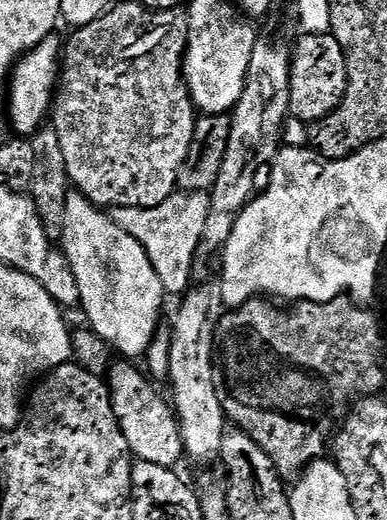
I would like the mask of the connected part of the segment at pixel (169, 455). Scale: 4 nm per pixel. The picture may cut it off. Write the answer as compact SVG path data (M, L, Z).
M128 360L113 361L106 373L108 397L112 400L114 416L126 436L126 444L141 462L179 467L180 458L185 457L180 423L169 401L151 386L149 375Z

